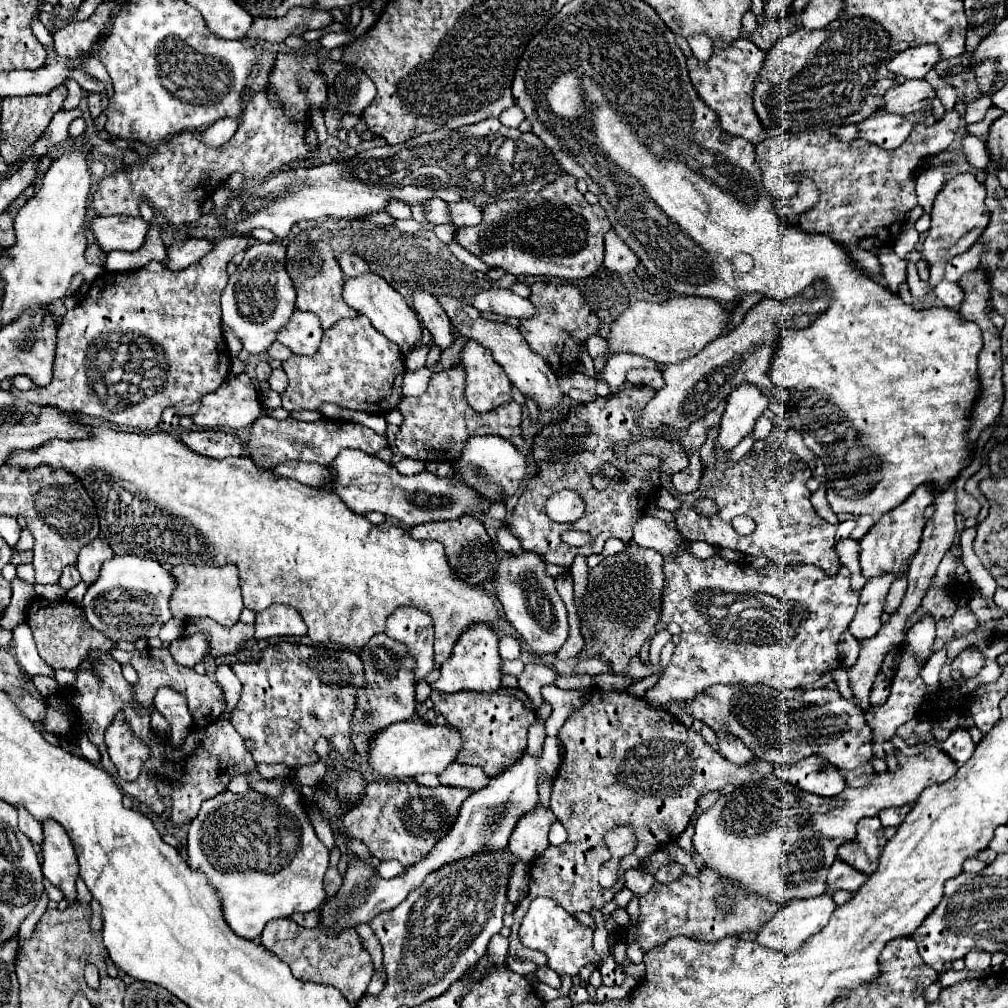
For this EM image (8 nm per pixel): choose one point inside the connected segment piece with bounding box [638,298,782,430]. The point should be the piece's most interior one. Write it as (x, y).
(694, 387)

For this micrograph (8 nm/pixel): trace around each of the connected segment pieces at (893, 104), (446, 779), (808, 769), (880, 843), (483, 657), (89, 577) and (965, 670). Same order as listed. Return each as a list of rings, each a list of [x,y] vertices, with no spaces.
[[[906,80],[882,96],[884,106],[880,110],[906,116],[912,110],[918,110],[918,106],[926,104],[930,98],[934,98],[934,88],[926,80]]]
[[[452,762],[438,778],[440,778],[440,784],[468,788],[468,790],[478,790],[488,784],[488,776],[484,774],[484,770],[476,766],[466,766],[460,762]]]
[[[810,756],[794,764],[776,766],[774,772],[784,782],[790,782],[818,796],[836,796],[846,788],[840,770],[820,756]]]
[[[862,818],[856,826],[856,838],[836,850],[836,858],[870,876],[878,868],[878,858],[886,844],[884,828],[878,818]]]
[[[472,624],[468,630],[460,634],[450,658],[440,666],[442,676],[432,682],[432,690],[440,692],[494,692],[500,688],[502,678],[502,658],[498,652],[498,636],[486,624]]]
[[[96,538],[96,540],[88,542],[88,544],[80,550],[78,564],[76,564],[82,580],[84,580],[88,586],[94,584],[94,582],[98,580],[98,576],[100,576],[102,564],[104,564],[106,560],[110,560],[112,556],[114,556],[114,552],[112,552],[112,548],[106,544],[106,540]]]
[[[964,648],[956,658],[948,660],[948,666],[952,670],[960,670],[962,680],[978,676],[978,672],[984,666],[984,654],[978,648]]]

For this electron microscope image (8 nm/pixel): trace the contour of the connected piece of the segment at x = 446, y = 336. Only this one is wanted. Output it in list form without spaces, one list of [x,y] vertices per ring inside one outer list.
[[[414,290],[412,308],[418,314],[418,318],[422,320],[424,328],[428,328],[428,332],[432,334],[436,346],[440,346],[444,350],[454,342],[450,320],[448,320],[446,312],[440,308],[440,304],[436,302],[436,298],[430,292]]]

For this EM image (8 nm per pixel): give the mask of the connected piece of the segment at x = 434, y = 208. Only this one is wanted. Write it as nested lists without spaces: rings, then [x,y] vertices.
[[[430,198],[426,200],[424,204],[424,216],[430,224],[448,224],[450,222],[450,216],[448,216],[448,208],[446,208],[446,202],[444,200],[438,200],[438,198]]]

